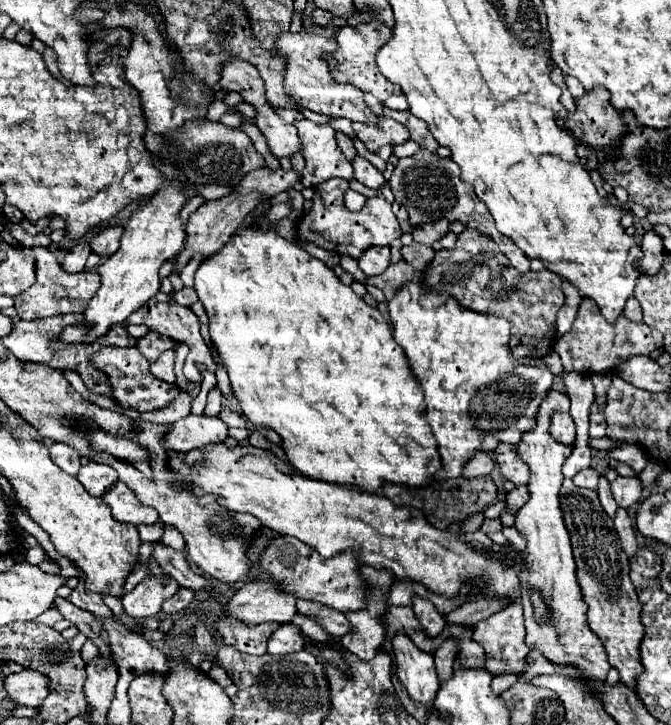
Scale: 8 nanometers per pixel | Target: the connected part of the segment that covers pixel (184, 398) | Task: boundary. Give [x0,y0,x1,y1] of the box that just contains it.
[141,392,193,424]

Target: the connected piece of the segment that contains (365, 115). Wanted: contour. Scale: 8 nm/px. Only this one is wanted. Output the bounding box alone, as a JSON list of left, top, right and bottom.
[277,32,377,126]

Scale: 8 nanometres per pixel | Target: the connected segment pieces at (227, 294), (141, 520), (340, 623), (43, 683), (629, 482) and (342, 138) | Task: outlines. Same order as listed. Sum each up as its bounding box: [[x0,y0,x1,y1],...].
[[195,226,441,494],[103,482,159,524],[297,600,351,640],[5,670,51,706],[611,476,643,508],[335,132,355,160]]

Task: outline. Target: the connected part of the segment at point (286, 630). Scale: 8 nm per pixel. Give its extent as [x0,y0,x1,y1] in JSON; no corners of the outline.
[267,624,305,656]

